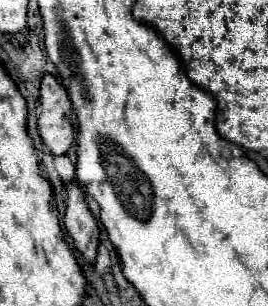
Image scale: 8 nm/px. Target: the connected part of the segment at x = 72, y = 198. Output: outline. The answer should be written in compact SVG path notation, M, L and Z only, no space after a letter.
M77 182L67 186L67 194L69 194L69 200L67 200L67 212L65 212L65 228L75 242L75 248L81 252L83 260L87 264L95 264L97 246L99 246L97 220L89 212Z

